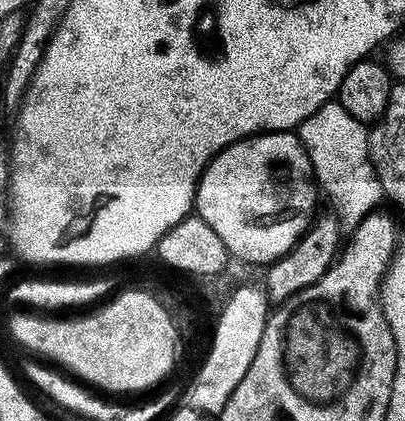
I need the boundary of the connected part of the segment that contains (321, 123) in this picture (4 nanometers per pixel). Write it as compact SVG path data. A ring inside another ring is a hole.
M330 99L326 105L316 109L307 120L301 122L299 136L320 192L327 193L333 199L333 205L337 208L335 216L342 230L352 230L370 212L371 207L380 206L377 204L383 201L381 184L369 158L369 129L366 122L355 119L355 115L347 115L345 108L336 99Z

